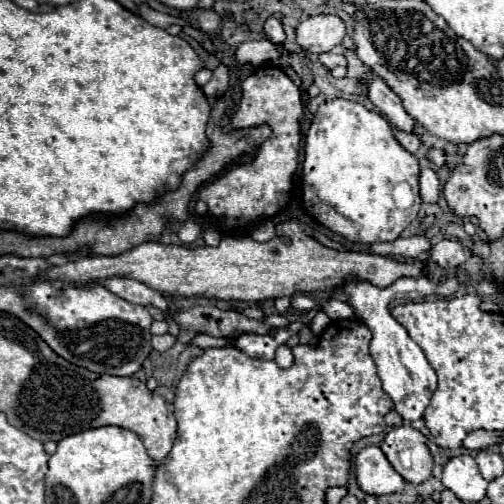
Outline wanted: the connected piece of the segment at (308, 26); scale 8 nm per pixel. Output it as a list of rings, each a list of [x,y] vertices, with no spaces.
[[[335,14],[309,16],[297,26],[297,44],[305,52],[331,52],[345,38],[345,22]]]

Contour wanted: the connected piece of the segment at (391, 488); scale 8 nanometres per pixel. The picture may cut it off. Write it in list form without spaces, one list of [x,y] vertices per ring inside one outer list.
[[[367,446],[355,456],[355,474],[365,494],[395,494],[405,486],[403,476],[395,472],[379,446]]]

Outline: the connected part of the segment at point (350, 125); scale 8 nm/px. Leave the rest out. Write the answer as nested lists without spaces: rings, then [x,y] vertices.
[[[331,100],[319,106],[305,140],[307,148],[303,158],[303,204],[319,224],[349,242],[375,244],[397,240],[401,232],[417,218],[421,208],[419,162],[395,140],[393,130],[383,116],[367,110],[363,104],[353,100]]]

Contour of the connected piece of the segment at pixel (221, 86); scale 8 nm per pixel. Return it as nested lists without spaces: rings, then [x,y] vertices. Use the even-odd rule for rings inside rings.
[[[219,64],[215,70],[213,70],[213,78],[209,84],[203,86],[203,92],[205,96],[221,96],[223,92],[227,90],[227,68],[223,64]]]

